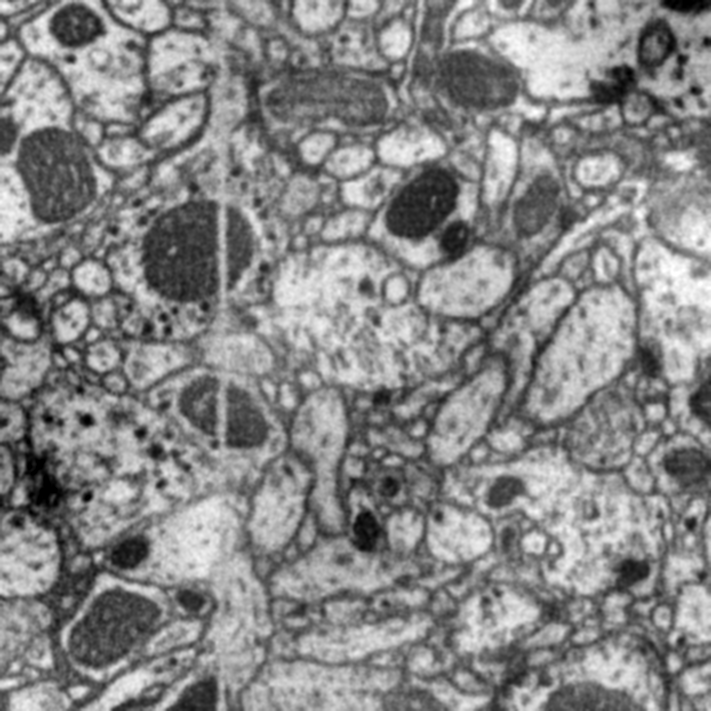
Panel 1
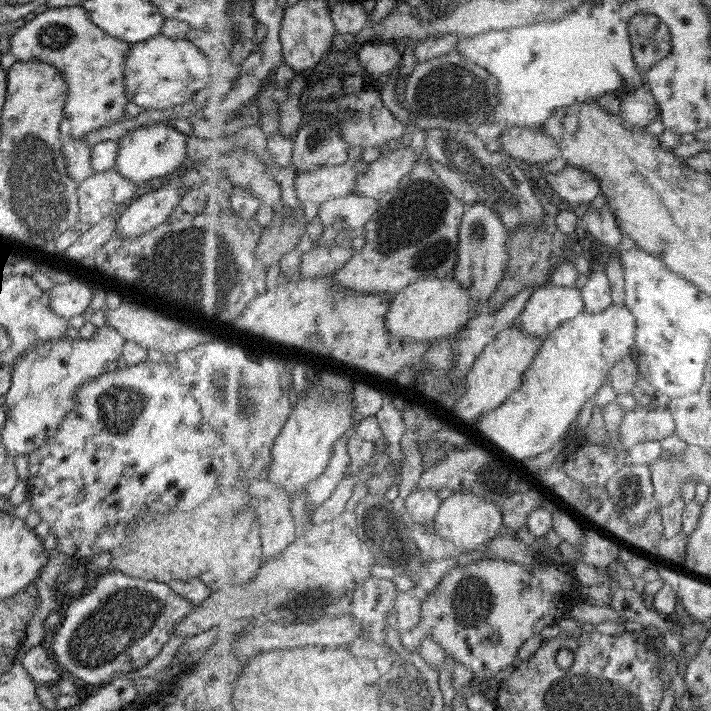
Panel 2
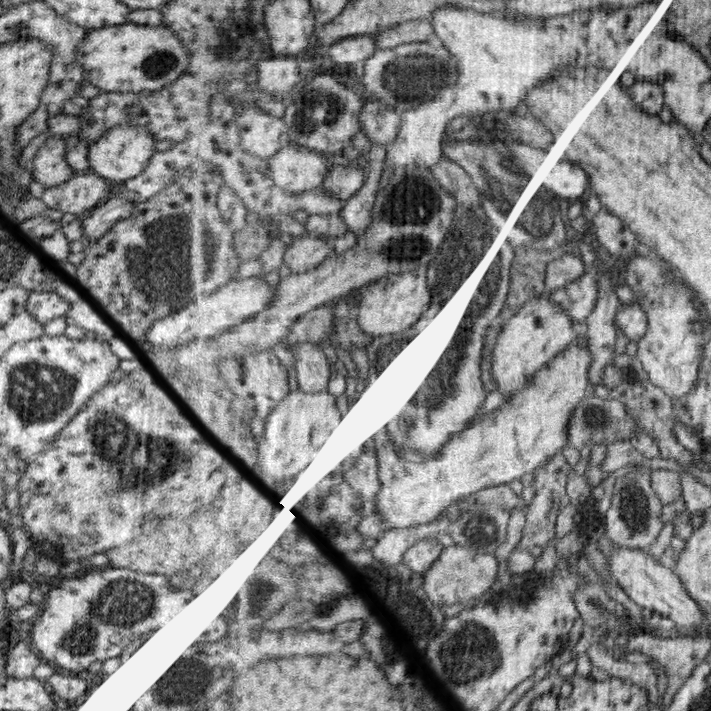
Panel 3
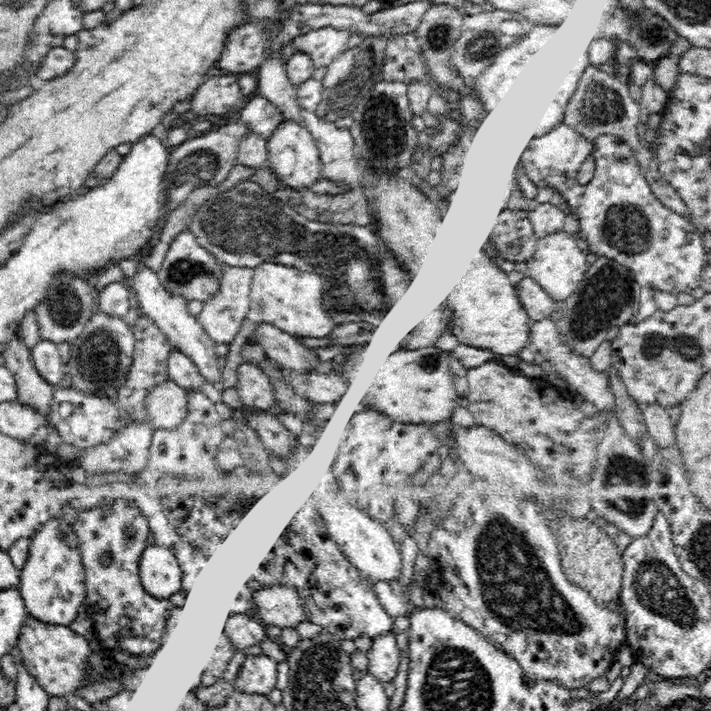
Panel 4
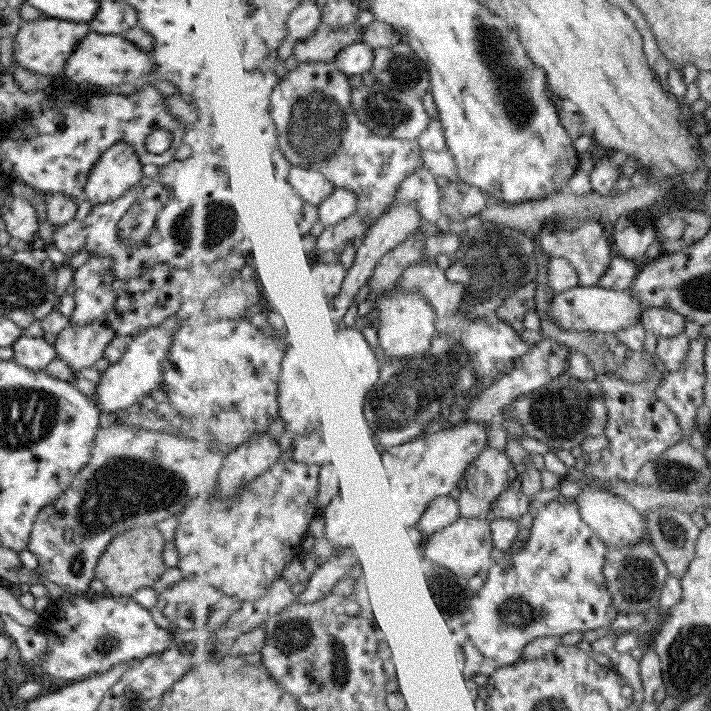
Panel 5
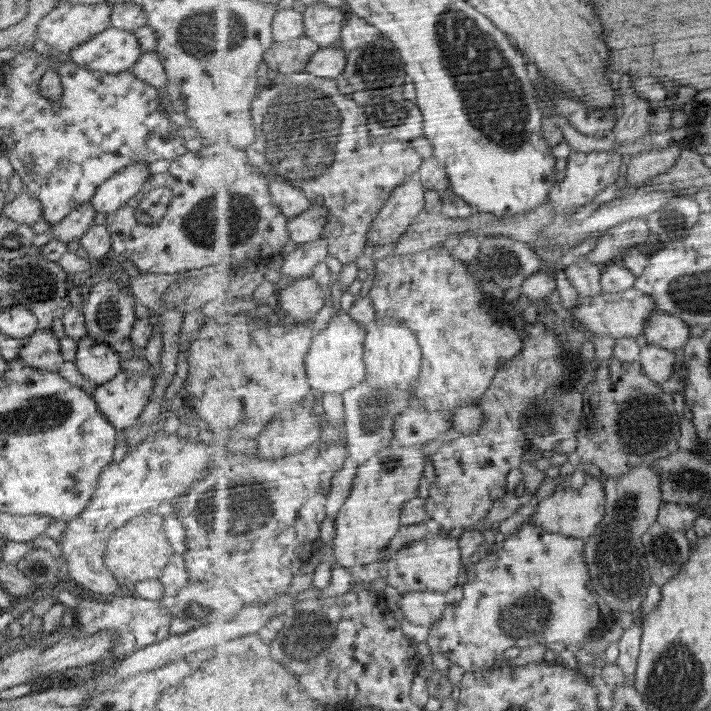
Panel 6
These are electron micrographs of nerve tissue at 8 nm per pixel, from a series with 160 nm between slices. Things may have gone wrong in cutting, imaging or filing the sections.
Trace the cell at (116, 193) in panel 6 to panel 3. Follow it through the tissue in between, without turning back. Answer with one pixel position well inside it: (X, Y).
(122, 153)

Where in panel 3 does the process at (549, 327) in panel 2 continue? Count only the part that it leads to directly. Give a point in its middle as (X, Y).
(579, 300)

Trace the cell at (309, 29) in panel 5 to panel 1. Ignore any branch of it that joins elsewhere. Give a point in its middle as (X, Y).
(321, 7)

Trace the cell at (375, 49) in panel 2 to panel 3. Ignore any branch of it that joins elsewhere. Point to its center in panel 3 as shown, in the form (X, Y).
(360, 48)

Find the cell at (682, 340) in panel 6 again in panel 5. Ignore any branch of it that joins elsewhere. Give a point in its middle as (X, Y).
(662, 323)

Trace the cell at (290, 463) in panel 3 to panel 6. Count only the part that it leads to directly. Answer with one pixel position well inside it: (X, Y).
(336, 363)

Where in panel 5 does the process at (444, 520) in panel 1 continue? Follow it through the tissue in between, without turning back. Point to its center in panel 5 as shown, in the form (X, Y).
(465, 548)

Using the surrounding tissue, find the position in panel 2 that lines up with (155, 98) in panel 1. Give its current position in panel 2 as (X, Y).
(149, 111)

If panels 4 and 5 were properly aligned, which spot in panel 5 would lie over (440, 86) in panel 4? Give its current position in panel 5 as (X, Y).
(621, 469)

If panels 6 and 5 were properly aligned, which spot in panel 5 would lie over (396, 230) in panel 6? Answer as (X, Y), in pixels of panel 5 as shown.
(406, 227)

